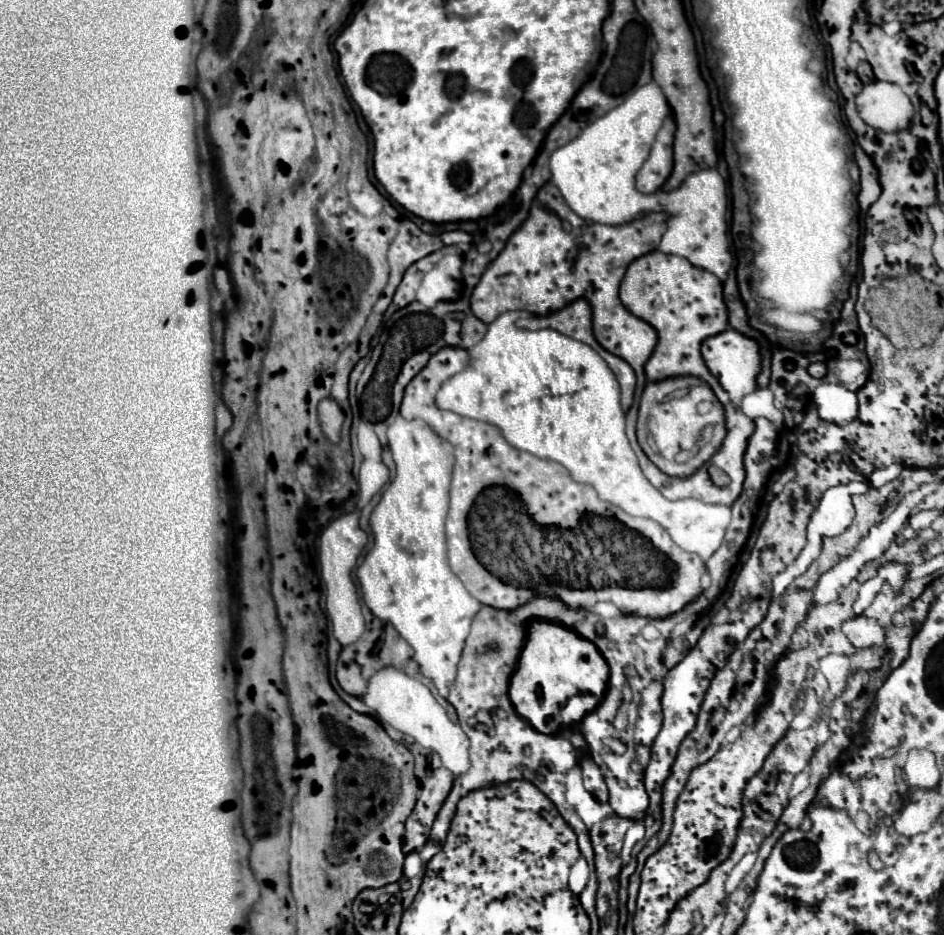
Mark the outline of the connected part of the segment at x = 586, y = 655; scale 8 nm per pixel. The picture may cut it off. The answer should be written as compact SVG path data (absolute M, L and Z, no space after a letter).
M529 621L517 667L509 683L509 699L517 713L541 733L557 733L573 721L581 721L589 709L597 707L605 693L609 667L601 651L573 629L555 621Z

